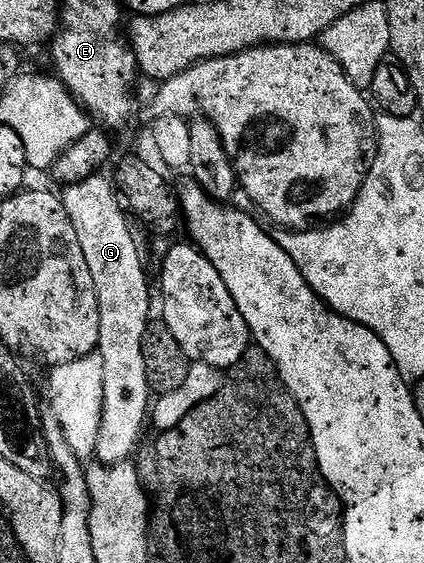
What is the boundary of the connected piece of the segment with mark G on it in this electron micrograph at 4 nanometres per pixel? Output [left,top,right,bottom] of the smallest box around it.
[62,174,152,464]

